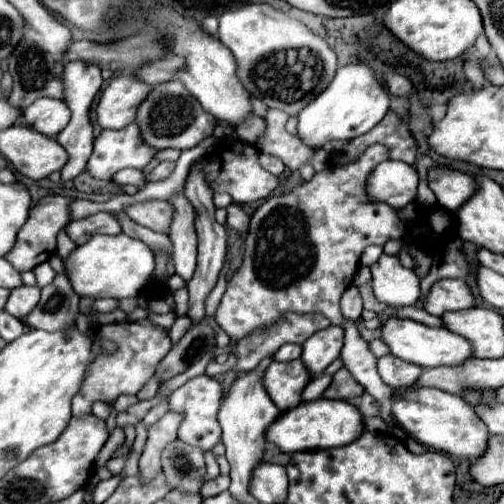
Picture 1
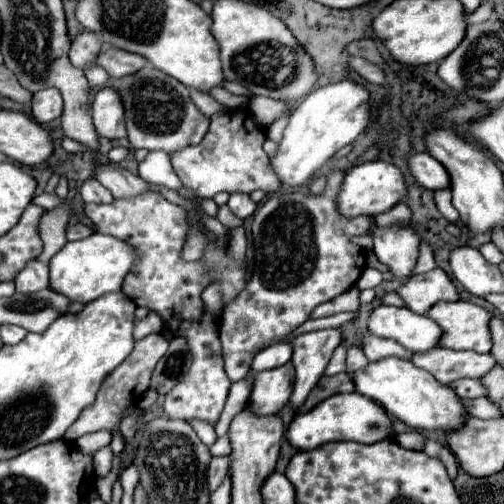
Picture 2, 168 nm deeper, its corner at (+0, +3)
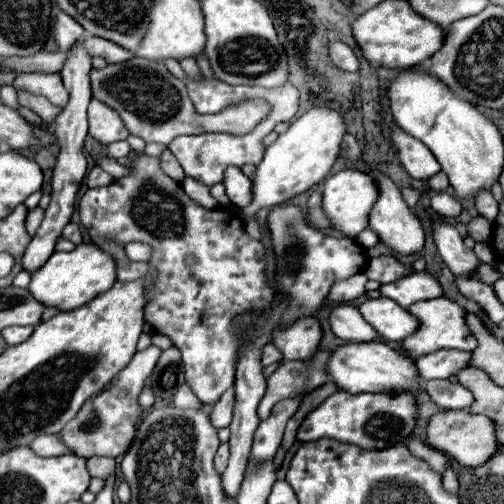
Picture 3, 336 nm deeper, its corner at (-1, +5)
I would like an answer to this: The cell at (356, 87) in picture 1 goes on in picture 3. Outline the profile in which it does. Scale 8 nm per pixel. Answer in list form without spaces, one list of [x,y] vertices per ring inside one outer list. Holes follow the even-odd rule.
[[[312,108],[292,122],[288,132],[280,134],[278,140],[266,148],[262,162],[256,166],[252,200],[244,208],[244,216],[254,216],[260,208],[276,208],[322,182],[338,158],[344,134],[346,126],[342,116],[330,108]]]

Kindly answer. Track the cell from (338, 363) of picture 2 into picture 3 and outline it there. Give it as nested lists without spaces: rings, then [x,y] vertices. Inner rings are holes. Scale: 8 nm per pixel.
[[[318,350],[313,359],[284,360],[280,368],[267,380],[267,388],[264,398],[258,406],[258,416],[265,420],[270,416],[272,408],[286,398],[298,398],[308,394],[310,390],[318,388],[328,382],[326,374],[326,362],[330,358],[330,352]]]

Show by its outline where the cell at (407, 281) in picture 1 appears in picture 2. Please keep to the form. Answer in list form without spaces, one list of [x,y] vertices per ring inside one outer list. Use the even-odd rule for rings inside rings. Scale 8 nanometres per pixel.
[[[411,226],[373,228],[373,252],[381,264],[387,264],[395,278],[413,276],[419,254],[419,236]]]

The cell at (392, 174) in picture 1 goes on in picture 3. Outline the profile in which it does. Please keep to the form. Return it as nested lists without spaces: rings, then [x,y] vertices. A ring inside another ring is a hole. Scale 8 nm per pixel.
[[[342,170],[334,176],[328,176],[322,186],[322,208],[330,220],[330,226],[352,240],[366,228],[366,218],[376,198],[378,190],[374,178],[360,170]]]

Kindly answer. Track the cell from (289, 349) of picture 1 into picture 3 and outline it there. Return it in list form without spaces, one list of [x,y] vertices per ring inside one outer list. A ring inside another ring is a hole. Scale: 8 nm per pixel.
[[[266,344],[262,348],[262,366],[268,366],[272,362],[280,362],[282,360],[282,354],[278,352],[278,348],[274,348],[272,344]]]

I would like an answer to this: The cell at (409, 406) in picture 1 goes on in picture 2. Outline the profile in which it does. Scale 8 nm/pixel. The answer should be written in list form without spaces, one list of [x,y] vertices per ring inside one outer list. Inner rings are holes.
[[[387,358],[383,362],[369,364],[365,370],[361,370],[361,374],[353,374],[351,378],[357,382],[359,394],[375,400],[387,410],[387,414],[393,414],[399,422],[415,430],[453,432],[459,430],[469,416],[461,398],[449,386],[437,382],[433,374],[401,358]]]

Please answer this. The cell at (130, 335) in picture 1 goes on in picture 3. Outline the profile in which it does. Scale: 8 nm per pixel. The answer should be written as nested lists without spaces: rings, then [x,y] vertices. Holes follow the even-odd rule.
[[[150,346],[144,352],[136,352],[134,358],[130,360],[130,364],[122,372],[118,372],[118,376],[110,384],[106,384],[106,388],[100,394],[90,398],[78,410],[78,414],[62,428],[60,438],[74,456],[80,456],[86,460],[92,456],[118,458],[130,448],[130,442],[136,434],[136,424],[144,416],[144,410],[138,404],[138,394],[144,388],[146,378],[152,374],[160,354],[162,354],[162,350],[156,346]]]

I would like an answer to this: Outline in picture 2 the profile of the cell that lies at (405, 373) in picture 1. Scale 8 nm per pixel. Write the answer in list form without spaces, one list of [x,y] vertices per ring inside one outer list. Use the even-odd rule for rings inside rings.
[[[367,334],[363,340],[363,350],[369,362],[379,362],[383,358],[389,356],[397,356],[401,360],[411,360],[411,352],[407,348],[403,348],[401,344],[393,342],[393,340],[385,340],[385,338],[377,338],[373,334]]]

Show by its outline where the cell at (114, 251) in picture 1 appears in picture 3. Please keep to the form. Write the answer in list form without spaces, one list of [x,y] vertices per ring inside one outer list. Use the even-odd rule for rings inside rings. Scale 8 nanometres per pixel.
[[[78,244],[72,252],[54,252],[48,262],[32,274],[32,282],[28,286],[30,294],[42,306],[54,306],[58,310],[74,310],[86,302],[90,302],[100,292],[106,292],[116,282],[114,260],[106,256],[106,252],[98,250],[96,244]]]

